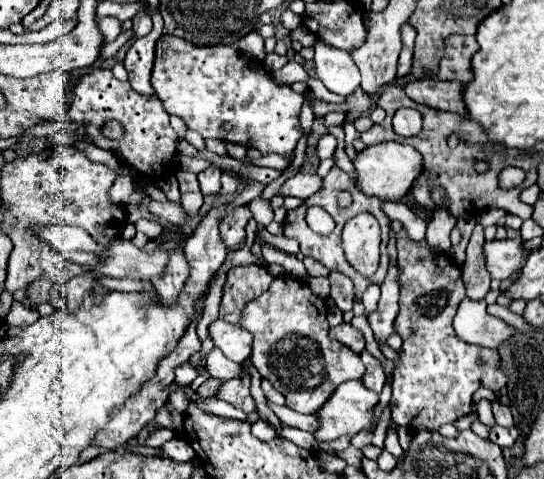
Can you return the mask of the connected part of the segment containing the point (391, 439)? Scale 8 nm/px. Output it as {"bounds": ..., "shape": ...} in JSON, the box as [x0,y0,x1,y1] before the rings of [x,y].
{"bounds":[384,428,403,463],"shape":[[[388,428],[384,447],[397,459],[397,463],[400,461],[403,455],[403,449],[399,444],[398,434],[396,431]]]}

